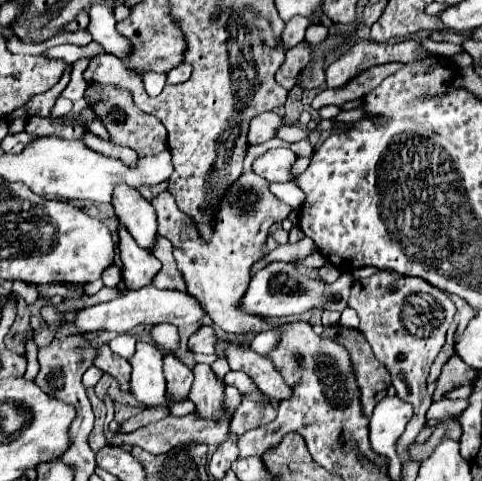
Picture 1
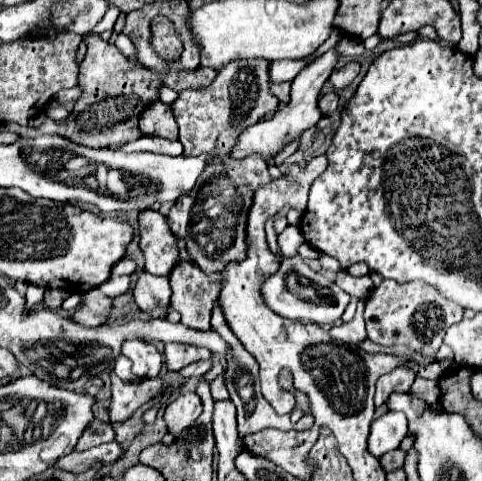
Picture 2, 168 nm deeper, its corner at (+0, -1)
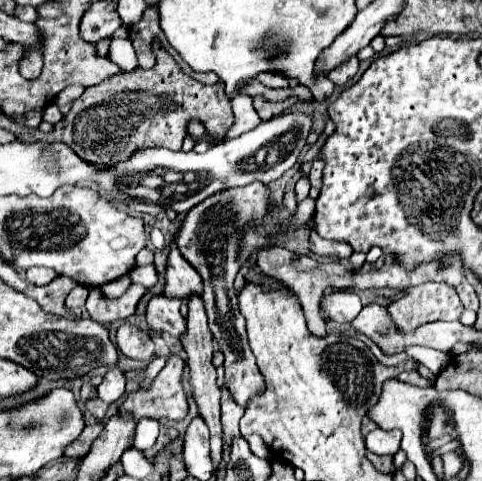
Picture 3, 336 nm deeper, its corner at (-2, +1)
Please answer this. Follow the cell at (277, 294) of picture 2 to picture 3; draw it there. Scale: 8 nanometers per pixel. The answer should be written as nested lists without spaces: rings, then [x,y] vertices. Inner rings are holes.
[[[333,291],[321,297],[321,313],[335,323],[351,323],[361,307],[361,299],[351,291]]]

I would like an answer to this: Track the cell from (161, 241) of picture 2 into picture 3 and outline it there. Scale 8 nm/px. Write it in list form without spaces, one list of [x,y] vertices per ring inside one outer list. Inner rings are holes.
[[[169,245],[169,257],[165,267],[165,295],[187,299],[189,295],[201,295],[201,277],[189,265],[189,261],[179,253],[177,245]]]

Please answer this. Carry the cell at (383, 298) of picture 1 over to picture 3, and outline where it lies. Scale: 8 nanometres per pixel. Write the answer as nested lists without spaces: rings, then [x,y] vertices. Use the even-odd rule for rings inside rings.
[[[421,283],[403,289],[403,295],[387,305],[389,317],[399,331],[415,331],[433,321],[455,321],[463,313],[463,303],[455,291],[445,283]]]

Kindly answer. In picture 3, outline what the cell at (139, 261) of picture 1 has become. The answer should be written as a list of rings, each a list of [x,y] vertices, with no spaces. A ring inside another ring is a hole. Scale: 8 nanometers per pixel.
[[[153,295],[145,307],[147,325],[155,331],[181,337],[185,333],[185,319],[179,313],[181,299],[169,299],[167,295]]]

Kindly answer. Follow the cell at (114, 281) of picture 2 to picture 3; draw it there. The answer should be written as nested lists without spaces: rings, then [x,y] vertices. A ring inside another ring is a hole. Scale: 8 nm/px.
[[[153,265],[135,267],[129,271],[129,279],[131,279],[131,283],[139,283],[143,287],[153,287],[157,283],[157,273],[155,273]]]

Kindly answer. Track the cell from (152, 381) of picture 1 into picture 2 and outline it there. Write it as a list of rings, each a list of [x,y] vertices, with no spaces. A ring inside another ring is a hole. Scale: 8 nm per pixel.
[[[131,339],[125,341],[121,347],[121,355],[125,355],[127,359],[131,359],[133,363],[133,371],[141,377],[157,377],[163,365],[163,359],[159,355],[159,351],[155,349],[153,343],[141,341],[141,339]]]

